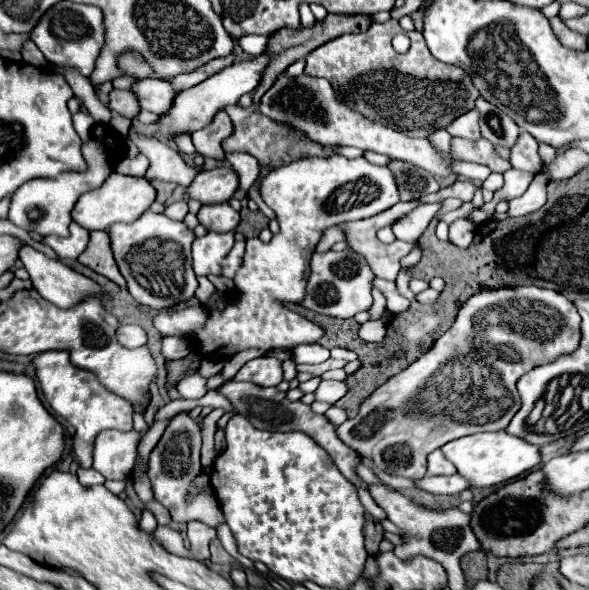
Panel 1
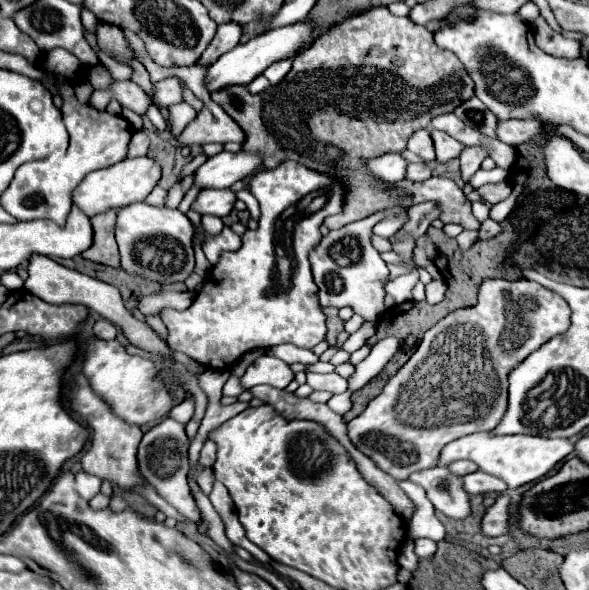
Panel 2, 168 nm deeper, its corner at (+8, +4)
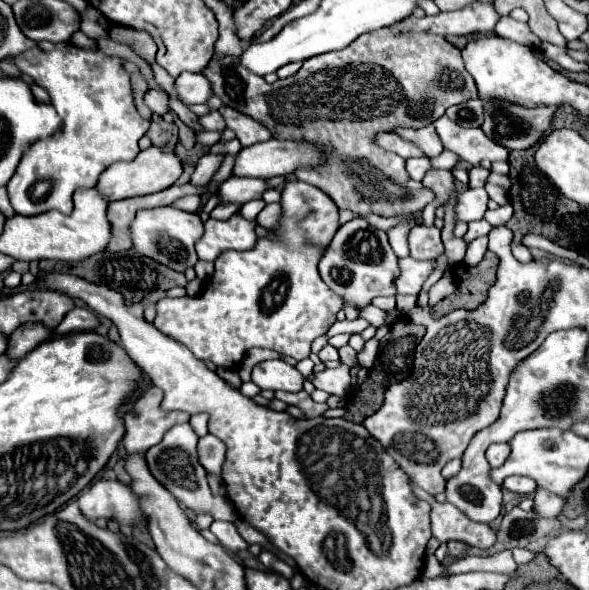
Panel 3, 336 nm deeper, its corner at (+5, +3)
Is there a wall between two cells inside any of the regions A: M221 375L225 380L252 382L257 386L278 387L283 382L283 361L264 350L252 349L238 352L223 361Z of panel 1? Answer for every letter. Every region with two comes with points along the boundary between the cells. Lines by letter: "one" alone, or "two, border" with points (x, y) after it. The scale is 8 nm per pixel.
A: two, border (267, 354), (250, 359), (234, 375), (233, 379)

